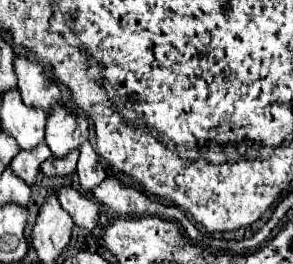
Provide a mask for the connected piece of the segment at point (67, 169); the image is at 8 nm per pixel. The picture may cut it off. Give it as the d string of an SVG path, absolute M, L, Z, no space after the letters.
M70 151L66 157L48 157L42 163L42 173L46 177L62 177L62 175L72 175L76 171L76 161L78 161L78 151Z

